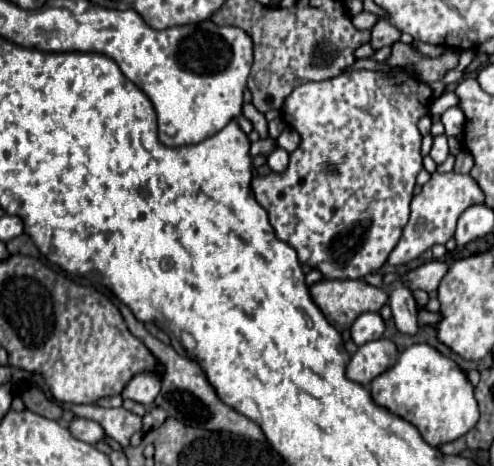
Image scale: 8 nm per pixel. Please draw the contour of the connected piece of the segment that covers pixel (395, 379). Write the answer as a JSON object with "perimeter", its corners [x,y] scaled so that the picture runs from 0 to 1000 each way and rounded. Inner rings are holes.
{"perimeter":[[[838,736],[810,758],[802,783],[749,822],[753,852],[765,869],[842,912],[866,955],[887,959],[947,929],[968,903],[960,830],[923,775],[895,762],[866,736]]]}

